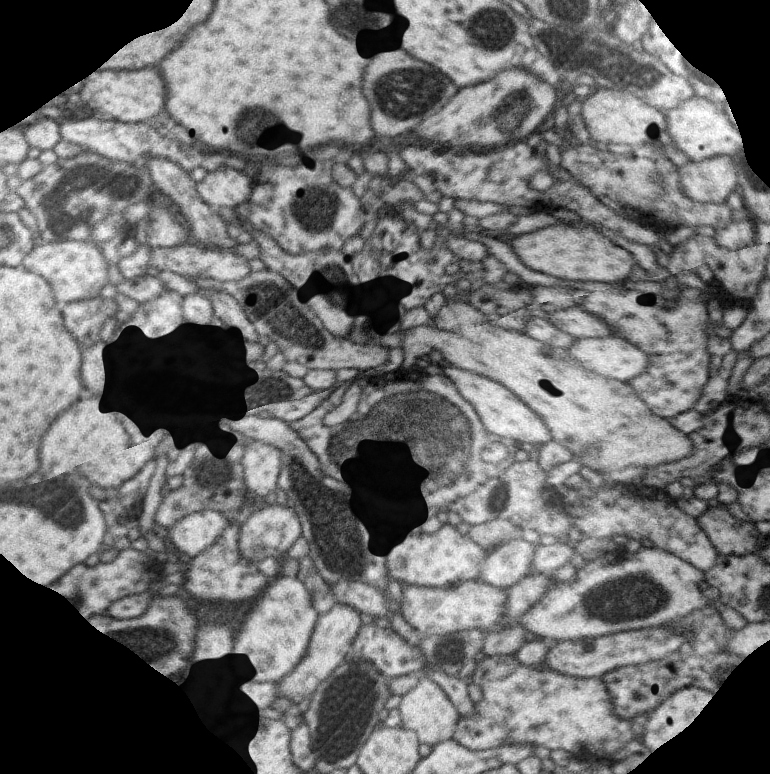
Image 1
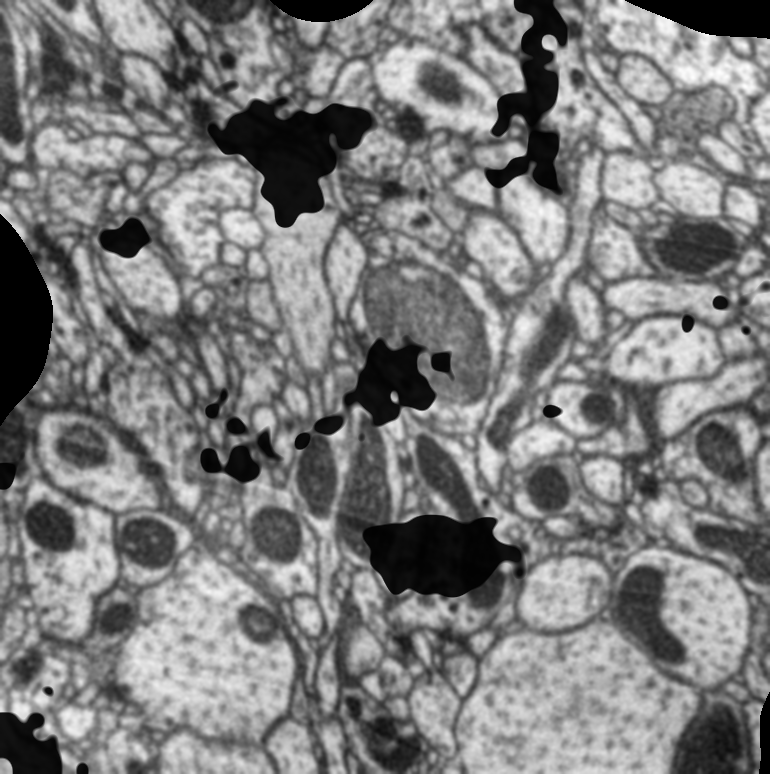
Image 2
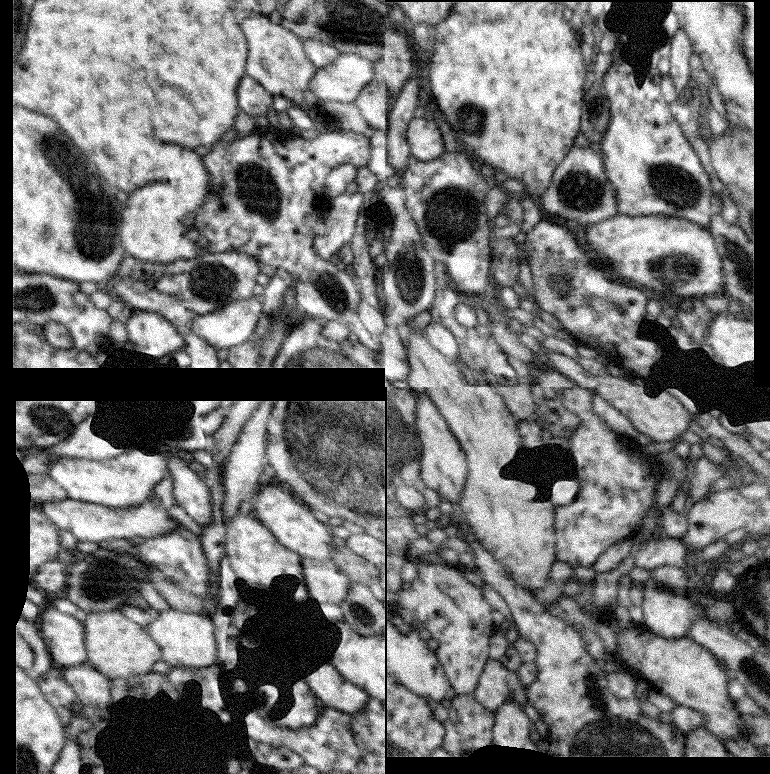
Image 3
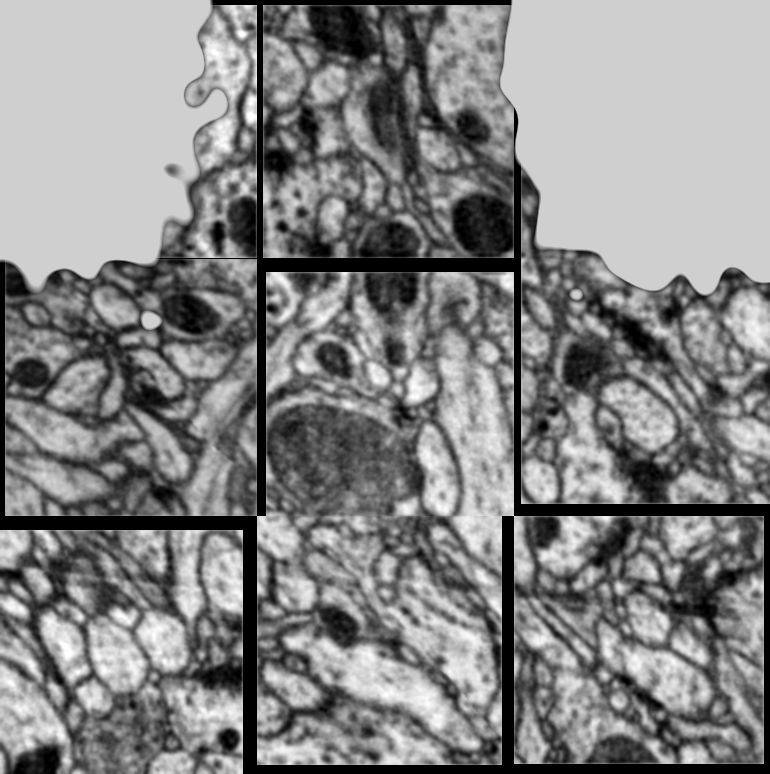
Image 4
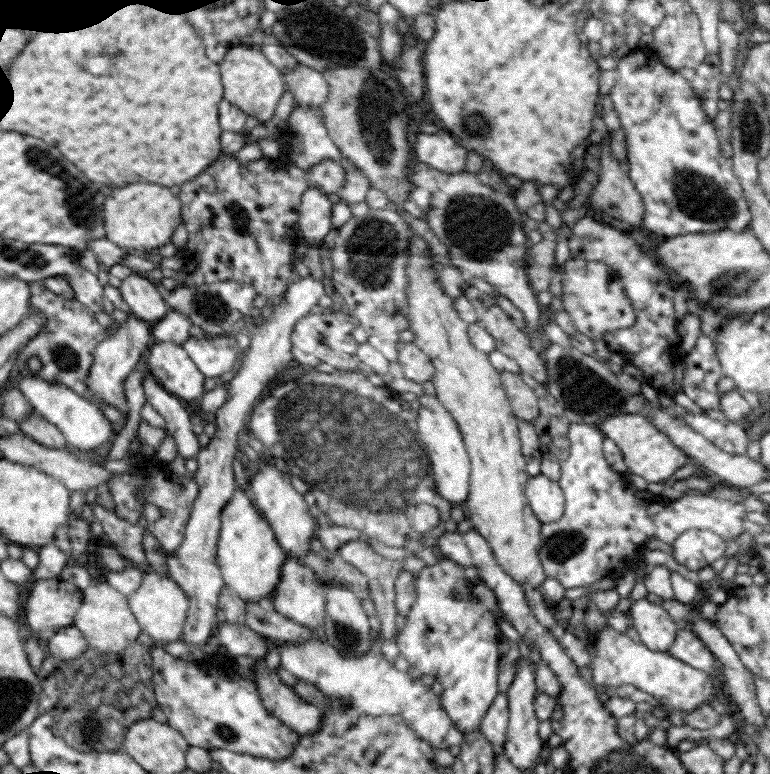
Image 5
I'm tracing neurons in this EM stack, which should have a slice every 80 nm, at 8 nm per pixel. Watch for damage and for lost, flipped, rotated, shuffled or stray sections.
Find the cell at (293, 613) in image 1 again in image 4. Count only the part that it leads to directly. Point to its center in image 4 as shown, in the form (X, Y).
(58, 434)

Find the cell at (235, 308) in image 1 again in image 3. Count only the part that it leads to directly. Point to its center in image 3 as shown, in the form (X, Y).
(338, 230)

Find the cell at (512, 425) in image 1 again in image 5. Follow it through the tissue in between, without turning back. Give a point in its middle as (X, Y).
(440, 433)

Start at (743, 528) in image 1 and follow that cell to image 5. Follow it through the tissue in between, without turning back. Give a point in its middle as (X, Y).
(495, 725)

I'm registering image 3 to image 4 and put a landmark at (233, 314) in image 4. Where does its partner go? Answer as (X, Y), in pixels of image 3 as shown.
(256, 271)

